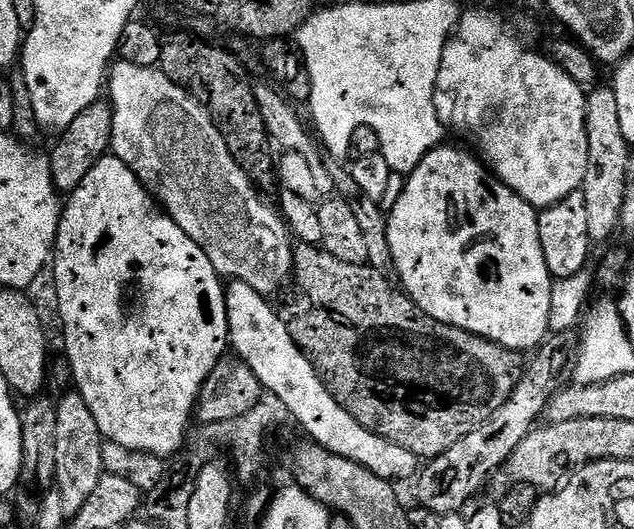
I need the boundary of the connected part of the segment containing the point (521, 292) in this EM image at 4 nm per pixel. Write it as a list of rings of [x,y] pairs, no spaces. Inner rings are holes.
[[[448,145],[437,146],[425,156],[422,164],[418,164],[418,168],[414,168],[412,174],[407,175],[402,196],[398,196],[398,204],[394,204],[394,208],[387,211],[388,239],[395,277],[400,277],[399,285],[404,293],[416,301],[418,308],[422,308],[422,312],[426,312],[434,320],[442,324],[450,324],[454,328],[462,328],[466,332],[477,334],[491,342],[497,342],[499,346],[504,346],[507,350],[535,351],[550,334],[548,322],[553,321],[550,312],[550,296],[554,285],[552,273],[546,268],[546,256],[542,256],[542,240],[538,236],[537,207],[522,200],[522,196],[518,196],[506,183],[500,181],[471,149],[459,150],[456,146]]]

